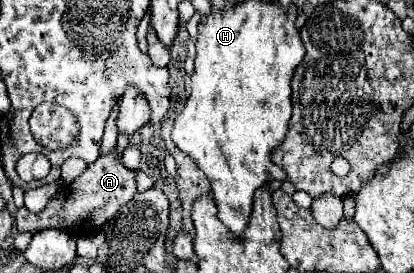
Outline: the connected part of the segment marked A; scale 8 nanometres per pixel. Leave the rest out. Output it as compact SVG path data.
M112 151L106 157L98 157L96 163L88 165L86 171L80 175L76 185L64 185L62 191L54 195L54 199L40 211L40 213L30 213L26 207L20 207L16 211L16 229L36 233L40 229L50 229L50 227L60 227L60 229L100 229L106 221L110 221L118 209L132 199L136 193L136 181L134 173L126 169L118 159L116 151Z

